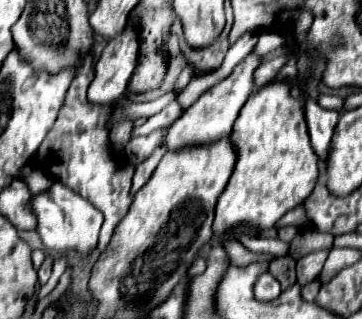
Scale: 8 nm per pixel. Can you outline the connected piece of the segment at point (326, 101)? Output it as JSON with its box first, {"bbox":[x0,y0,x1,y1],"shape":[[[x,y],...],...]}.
{"bbox":[320,94,344,112],"shape":[[[322,94],[322,96],[320,96],[320,106],[326,108],[326,110],[342,112],[342,108],[344,108],[344,100],[342,100],[340,96],[328,96],[328,94]]]}

